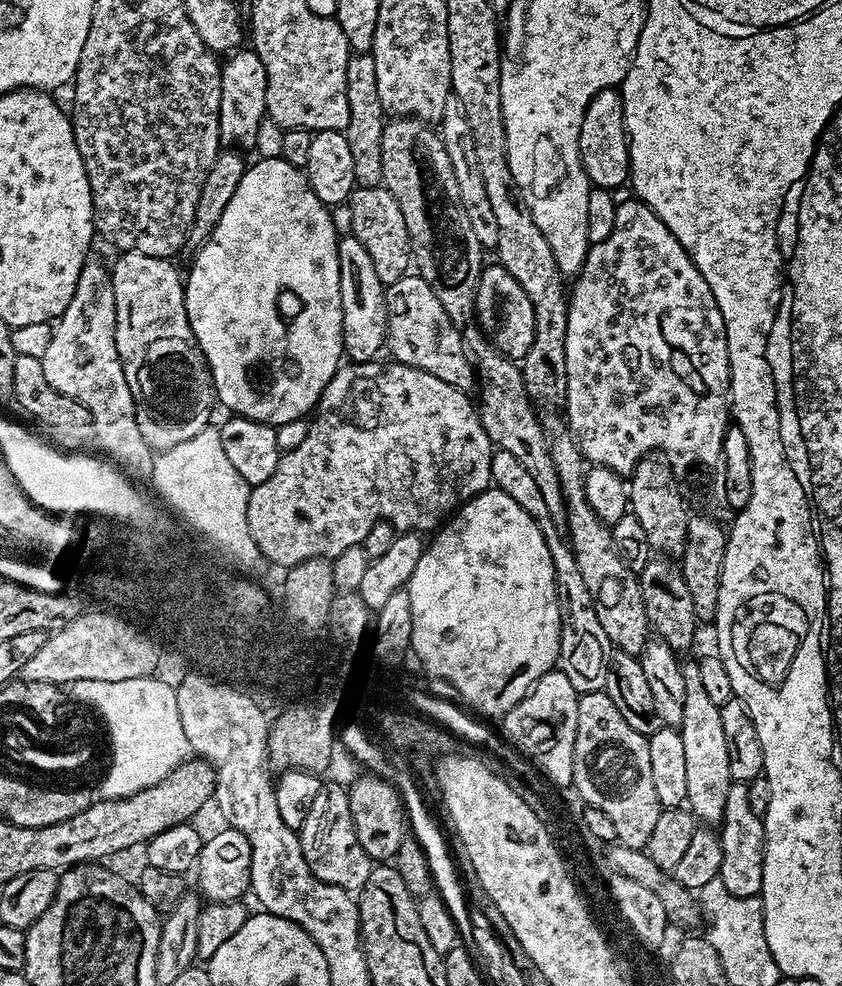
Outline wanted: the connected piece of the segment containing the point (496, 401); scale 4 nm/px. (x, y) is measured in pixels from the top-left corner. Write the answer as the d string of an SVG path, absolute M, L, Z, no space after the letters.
M398 116L385 123L380 145L382 146L383 187L387 188L390 194L394 194L398 206L402 206L402 218L411 221L417 216L424 223L424 260L417 259L415 261L415 275L420 276L431 286L438 302L442 302L442 310L446 310L452 323L463 326L464 347L474 361L478 388L480 384L478 411L482 426L497 449L514 454L514 458L518 458L518 462L522 462L522 467L534 477L534 482L538 482L538 490L541 491L542 498L546 501L546 506L550 510L553 520L563 521L566 516L566 505L558 478L558 470L554 470L550 440L547 435L544 437L544 428L540 425L535 410L532 409L534 401L524 386L524 373L521 365L497 352L489 344L488 337L480 331L475 323L469 322L468 325L464 325L467 320L473 319L476 310L476 283L482 267L482 261L480 261L482 245L478 242L478 238L466 218L466 210L460 205L458 182L454 182L454 166L450 166L450 154L446 154L444 138L431 123L418 120L415 116Z

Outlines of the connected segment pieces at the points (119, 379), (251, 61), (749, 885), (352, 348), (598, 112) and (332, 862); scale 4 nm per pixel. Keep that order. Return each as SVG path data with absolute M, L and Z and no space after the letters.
M96 258L86 261L82 266L82 274L78 278L78 286L74 286L74 298L70 298L70 306L66 306L66 310L60 315L59 320L55 321L51 331L52 337L46 347L46 354L40 357L42 374L46 382L50 382L50 386L58 390L58 394L66 394L66 398L79 400L86 406L86 410L90 410L95 447L100 447L99 451L109 461L115 462L129 477L137 481L151 481L154 449L146 442L146 438L142 438L142 430L138 430L134 398L126 382L124 367L118 358L114 282L107 263L99 264Z
M240 46L227 53L226 59L219 65L221 74L221 108L220 108L220 142L236 150L255 149L259 124L266 119L266 66L262 66L262 58L258 58L255 48Z
M733 782L730 786L730 794L726 794L726 810L724 818L718 825L718 835L722 846L722 866L719 879L730 894L738 894L738 898L750 898L760 896L764 891L762 878L764 877L764 821L750 806L750 794L747 783Z
M354 235L337 239L338 266L340 267L340 293L342 294L342 330L344 355L349 361L367 364L375 361L388 338L388 319L384 301L385 284L374 271L374 262L366 254L366 246Z
M607 88L598 94L586 106L586 114L582 118L582 130L578 134L578 146L580 147L580 166L588 176L589 181L595 187L617 190L629 183L628 171L628 131L624 125L624 111L622 110L622 98L616 88Z
M328 782L321 787L314 802L310 802L310 810L298 829L298 835L306 864L322 883L342 887L351 894L359 893L366 885L374 862L366 854L366 850L358 846L358 834L354 834L350 802L344 786Z

